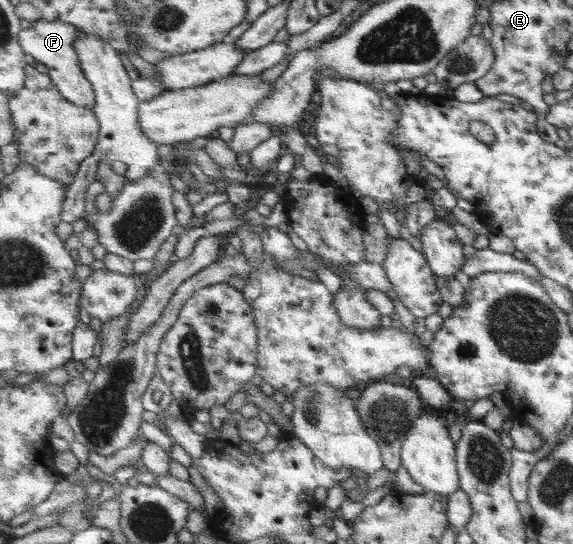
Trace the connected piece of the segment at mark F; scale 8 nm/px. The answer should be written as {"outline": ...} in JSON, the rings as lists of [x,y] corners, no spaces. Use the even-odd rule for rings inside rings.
{"outline":[[[40,19],[20,34],[20,43],[23,43],[28,58],[43,63],[50,70],[49,75],[72,103],[94,110],[97,106],[97,93],[91,79],[84,72],[80,53],[75,46],[83,33],[82,29],[75,27],[72,23]]]}

